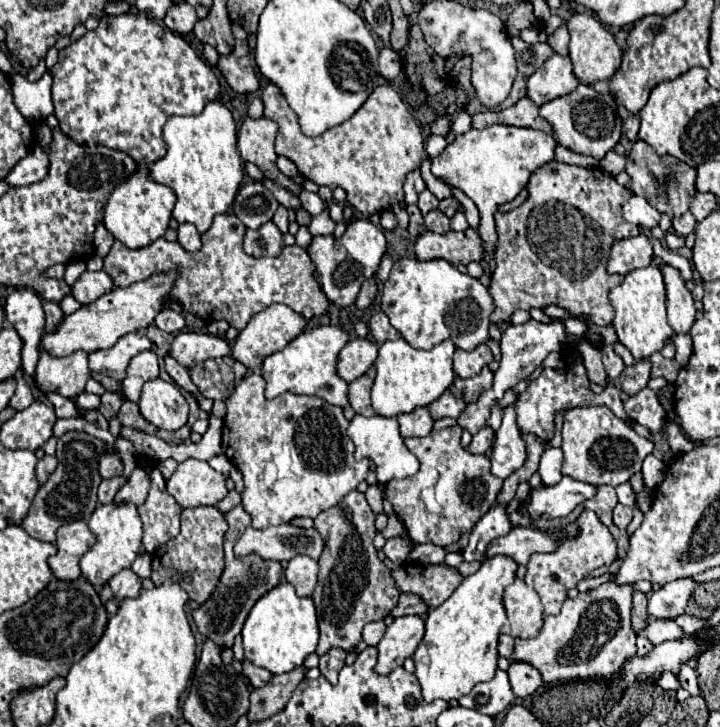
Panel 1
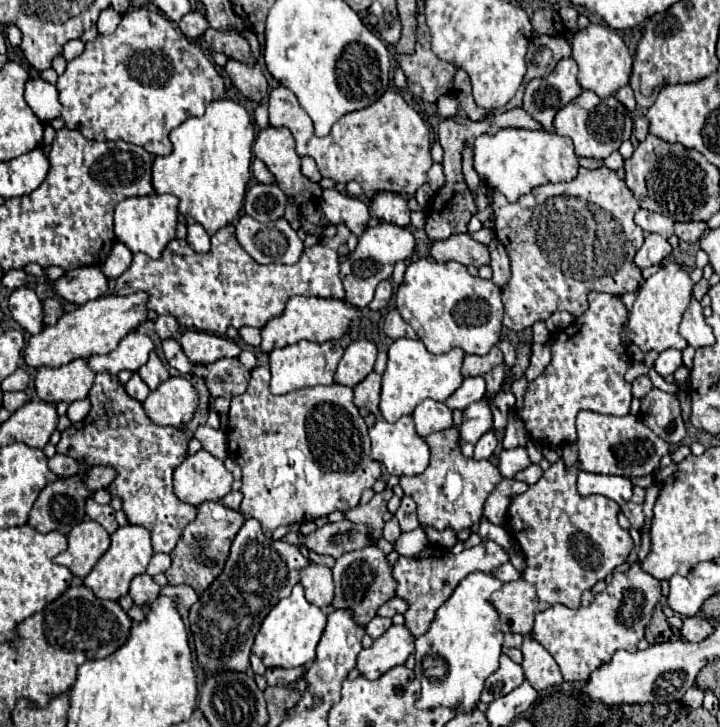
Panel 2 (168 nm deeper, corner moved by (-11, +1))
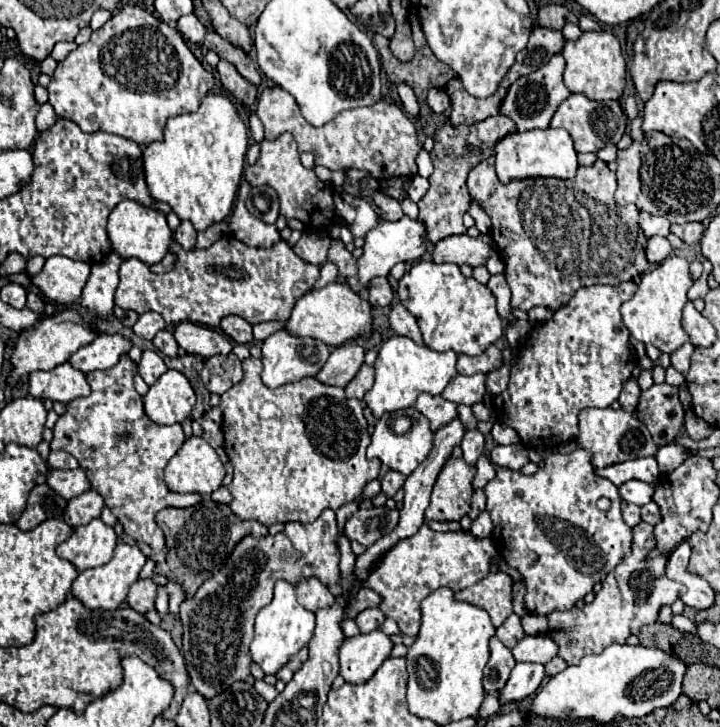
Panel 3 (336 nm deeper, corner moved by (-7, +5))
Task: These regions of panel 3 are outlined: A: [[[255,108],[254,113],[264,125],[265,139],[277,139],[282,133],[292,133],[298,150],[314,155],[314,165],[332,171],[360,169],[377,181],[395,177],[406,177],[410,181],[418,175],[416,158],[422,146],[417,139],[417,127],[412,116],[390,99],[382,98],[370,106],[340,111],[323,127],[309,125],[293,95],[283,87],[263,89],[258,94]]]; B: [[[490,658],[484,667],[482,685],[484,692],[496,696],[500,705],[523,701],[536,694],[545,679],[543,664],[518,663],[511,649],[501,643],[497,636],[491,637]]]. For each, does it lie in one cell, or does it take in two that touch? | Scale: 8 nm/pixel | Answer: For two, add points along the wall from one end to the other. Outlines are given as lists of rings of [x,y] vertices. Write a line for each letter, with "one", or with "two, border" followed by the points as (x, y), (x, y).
A: one
B: two, border (516, 662), (506, 682), (496, 695)

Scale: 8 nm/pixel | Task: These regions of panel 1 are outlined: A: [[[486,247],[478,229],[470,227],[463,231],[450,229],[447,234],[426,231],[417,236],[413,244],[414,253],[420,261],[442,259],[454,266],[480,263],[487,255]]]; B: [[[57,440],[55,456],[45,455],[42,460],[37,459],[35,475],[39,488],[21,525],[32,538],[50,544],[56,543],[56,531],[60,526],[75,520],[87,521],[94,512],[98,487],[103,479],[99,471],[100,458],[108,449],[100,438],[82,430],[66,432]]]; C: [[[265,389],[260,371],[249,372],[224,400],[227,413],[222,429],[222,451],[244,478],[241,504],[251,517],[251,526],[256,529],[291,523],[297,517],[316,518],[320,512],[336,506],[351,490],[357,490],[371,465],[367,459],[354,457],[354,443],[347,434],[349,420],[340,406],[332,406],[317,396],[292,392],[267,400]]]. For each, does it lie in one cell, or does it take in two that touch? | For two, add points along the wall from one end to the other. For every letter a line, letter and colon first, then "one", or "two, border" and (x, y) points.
A: one
B: two, border (55, 455), (57, 461), (55, 468), (45, 482), (39, 486)
C: one

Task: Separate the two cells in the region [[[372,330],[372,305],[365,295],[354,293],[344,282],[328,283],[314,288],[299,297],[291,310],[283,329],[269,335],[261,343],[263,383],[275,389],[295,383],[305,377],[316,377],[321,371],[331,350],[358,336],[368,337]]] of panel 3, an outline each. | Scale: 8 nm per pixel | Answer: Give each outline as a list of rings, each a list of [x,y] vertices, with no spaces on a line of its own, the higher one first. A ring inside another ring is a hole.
[[[344,282],[328,283],[325,287],[311,289],[297,299],[289,319],[284,321],[283,330],[295,337],[317,339],[334,348],[358,336],[369,336],[372,330],[372,305],[365,295],[354,293]]]
[[[283,329],[269,335],[261,343],[260,348],[262,349],[262,373],[260,373],[260,376],[264,385],[269,389],[295,383],[305,379],[305,377],[316,377],[327,359],[329,359],[332,350],[326,343],[317,339],[295,337]]]

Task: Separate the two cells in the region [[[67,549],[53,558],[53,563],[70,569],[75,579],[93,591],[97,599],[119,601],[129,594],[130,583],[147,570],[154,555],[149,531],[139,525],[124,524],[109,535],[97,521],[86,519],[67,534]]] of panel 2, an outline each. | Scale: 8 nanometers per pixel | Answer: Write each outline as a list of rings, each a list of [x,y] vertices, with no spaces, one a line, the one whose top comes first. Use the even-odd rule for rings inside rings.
[[[86,519],[67,534],[67,549],[53,558],[53,563],[70,569],[81,581],[111,545],[109,533],[100,523]]]
[[[126,523],[124,527],[117,528],[117,531],[110,535],[110,538],[111,545],[109,549],[80,583],[91,589],[97,599],[117,602],[123,595],[129,594],[132,579],[146,572],[154,551],[149,531],[139,525]]]

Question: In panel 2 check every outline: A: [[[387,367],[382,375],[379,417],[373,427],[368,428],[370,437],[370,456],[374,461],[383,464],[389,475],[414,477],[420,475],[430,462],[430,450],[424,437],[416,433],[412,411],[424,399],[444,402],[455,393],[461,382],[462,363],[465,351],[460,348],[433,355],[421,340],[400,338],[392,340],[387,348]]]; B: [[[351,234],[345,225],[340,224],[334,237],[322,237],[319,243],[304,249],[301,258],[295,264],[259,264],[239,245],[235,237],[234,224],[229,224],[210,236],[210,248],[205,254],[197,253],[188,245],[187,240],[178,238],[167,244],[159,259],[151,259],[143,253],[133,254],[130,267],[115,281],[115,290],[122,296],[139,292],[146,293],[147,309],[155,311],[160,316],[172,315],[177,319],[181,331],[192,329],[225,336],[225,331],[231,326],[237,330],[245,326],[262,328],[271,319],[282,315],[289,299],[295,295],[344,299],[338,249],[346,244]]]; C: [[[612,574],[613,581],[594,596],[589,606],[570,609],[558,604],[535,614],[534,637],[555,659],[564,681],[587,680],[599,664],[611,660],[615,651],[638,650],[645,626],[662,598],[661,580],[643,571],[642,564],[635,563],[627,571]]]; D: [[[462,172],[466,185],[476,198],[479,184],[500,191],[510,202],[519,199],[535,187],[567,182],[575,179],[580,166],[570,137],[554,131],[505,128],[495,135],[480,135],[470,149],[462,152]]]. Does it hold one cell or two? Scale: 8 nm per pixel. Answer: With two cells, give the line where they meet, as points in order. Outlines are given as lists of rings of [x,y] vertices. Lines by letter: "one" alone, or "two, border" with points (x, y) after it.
A: two, border (411, 414), (403, 414), (392, 422), (379, 417)
B: one
C: one
D: two, border (472, 149), (473, 165), (481, 182)

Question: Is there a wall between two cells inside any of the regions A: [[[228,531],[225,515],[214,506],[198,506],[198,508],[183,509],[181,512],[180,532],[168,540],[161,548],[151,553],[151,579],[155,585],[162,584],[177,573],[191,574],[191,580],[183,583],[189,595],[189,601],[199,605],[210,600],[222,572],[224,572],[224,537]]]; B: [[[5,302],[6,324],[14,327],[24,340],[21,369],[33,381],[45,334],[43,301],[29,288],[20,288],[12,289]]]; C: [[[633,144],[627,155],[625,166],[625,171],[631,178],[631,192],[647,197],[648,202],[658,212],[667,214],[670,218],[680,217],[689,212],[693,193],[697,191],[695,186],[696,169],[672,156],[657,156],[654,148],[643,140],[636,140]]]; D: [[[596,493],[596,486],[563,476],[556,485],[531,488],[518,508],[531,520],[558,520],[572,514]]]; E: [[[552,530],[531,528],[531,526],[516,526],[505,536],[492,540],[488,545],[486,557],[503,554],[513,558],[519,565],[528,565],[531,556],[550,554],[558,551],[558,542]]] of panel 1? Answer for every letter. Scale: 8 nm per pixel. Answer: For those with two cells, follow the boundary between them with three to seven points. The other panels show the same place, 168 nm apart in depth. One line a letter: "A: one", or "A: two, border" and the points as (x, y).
A: one
B: one
C: one
D: one
E: one

